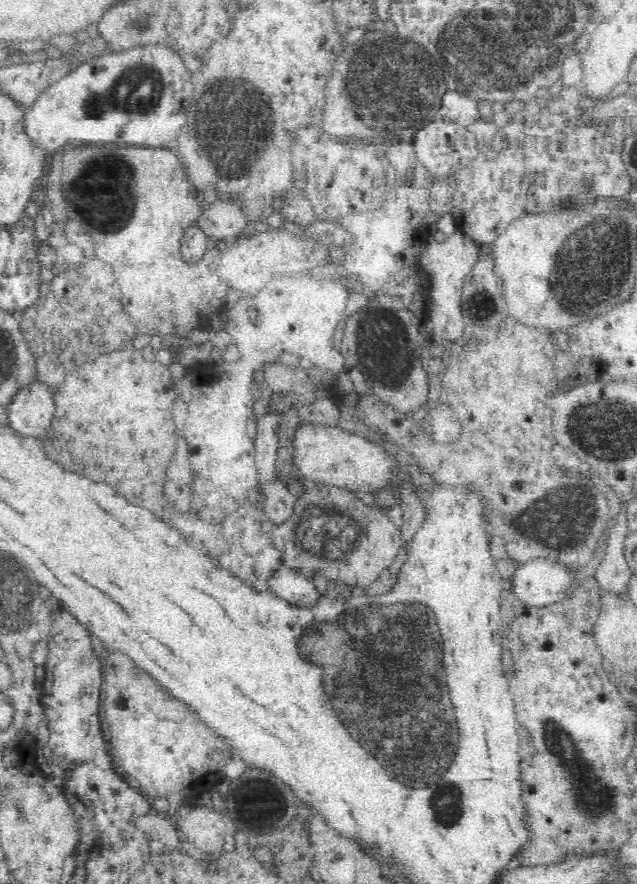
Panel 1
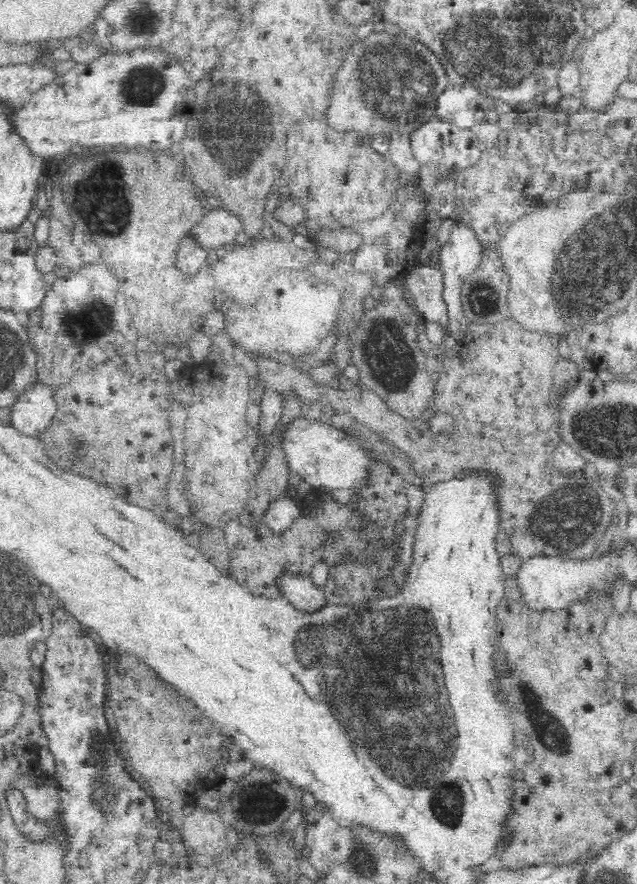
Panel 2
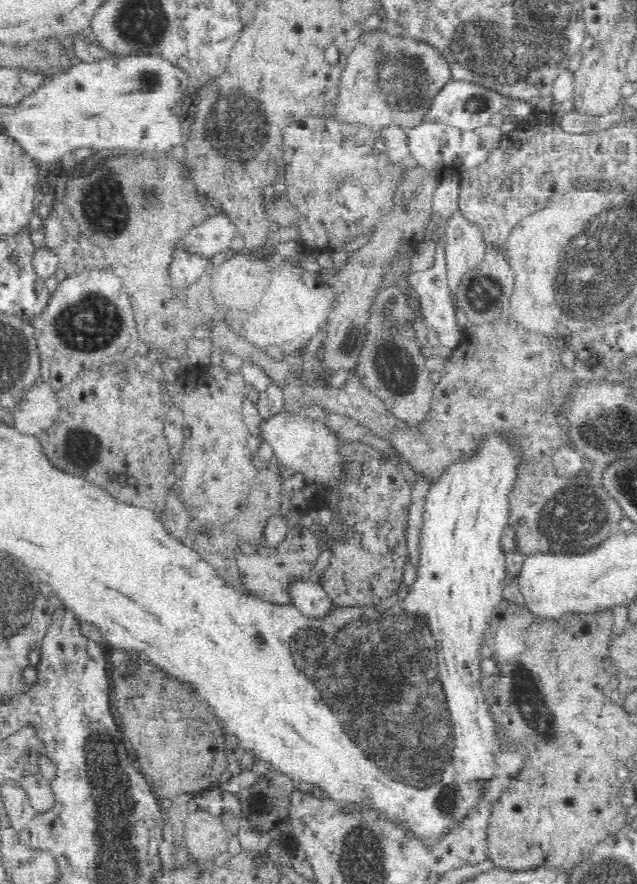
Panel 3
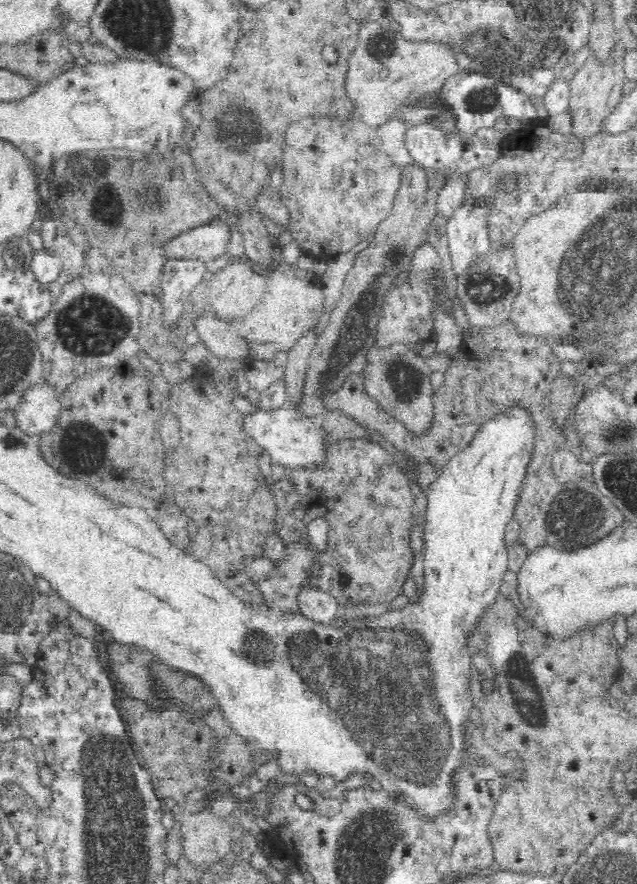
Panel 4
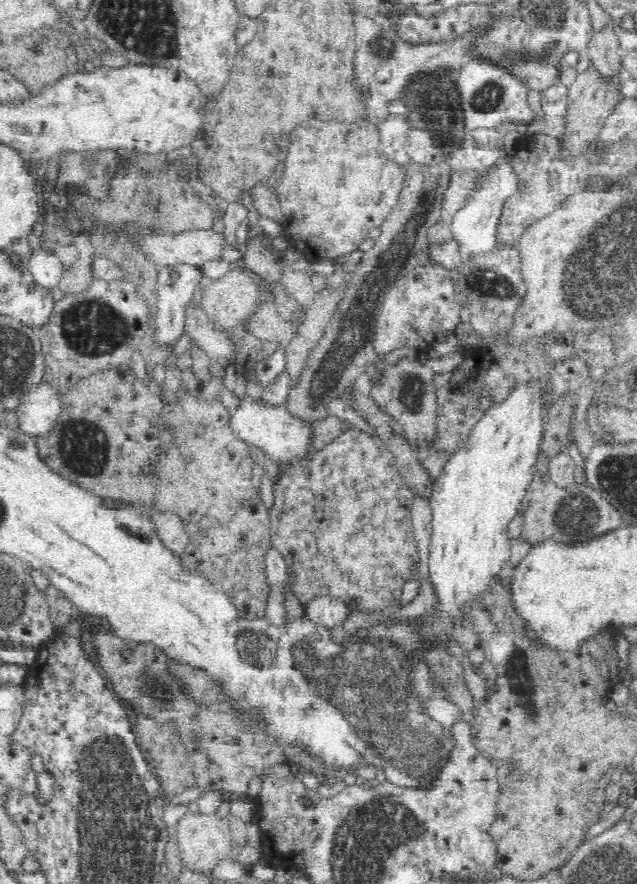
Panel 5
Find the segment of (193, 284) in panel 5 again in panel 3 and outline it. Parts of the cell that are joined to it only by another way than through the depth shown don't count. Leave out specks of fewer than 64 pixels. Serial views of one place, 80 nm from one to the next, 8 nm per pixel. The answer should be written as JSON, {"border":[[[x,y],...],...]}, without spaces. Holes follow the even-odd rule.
{"border":[[[177,246],[172,256],[174,258],[172,264],[169,264],[169,272],[176,284],[196,284],[200,276],[210,271],[209,259],[196,253],[188,253],[180,246]]]}

